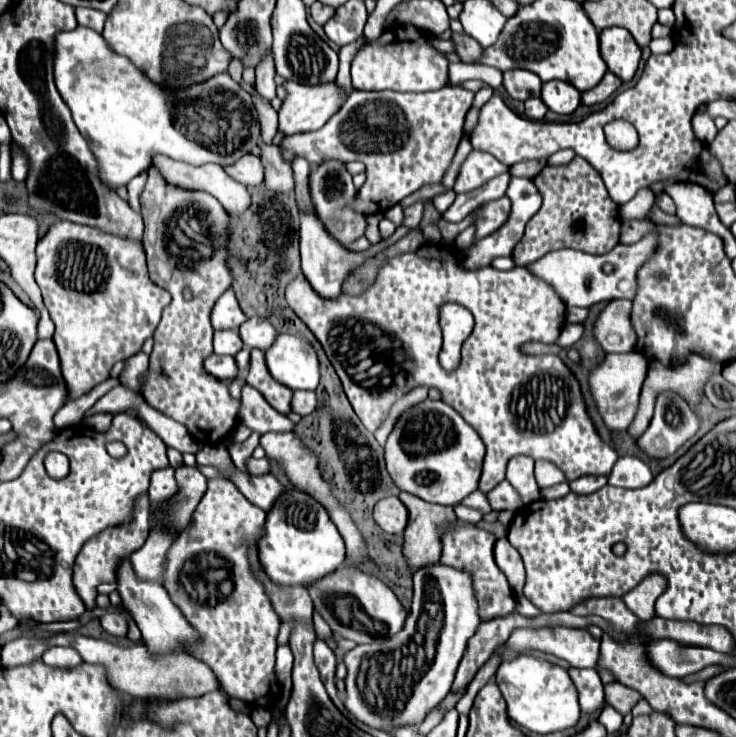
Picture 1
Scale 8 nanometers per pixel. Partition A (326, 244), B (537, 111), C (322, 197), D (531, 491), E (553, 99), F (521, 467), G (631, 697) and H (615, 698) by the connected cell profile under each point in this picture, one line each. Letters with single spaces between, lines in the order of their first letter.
A
B
C
D F
E
G H

